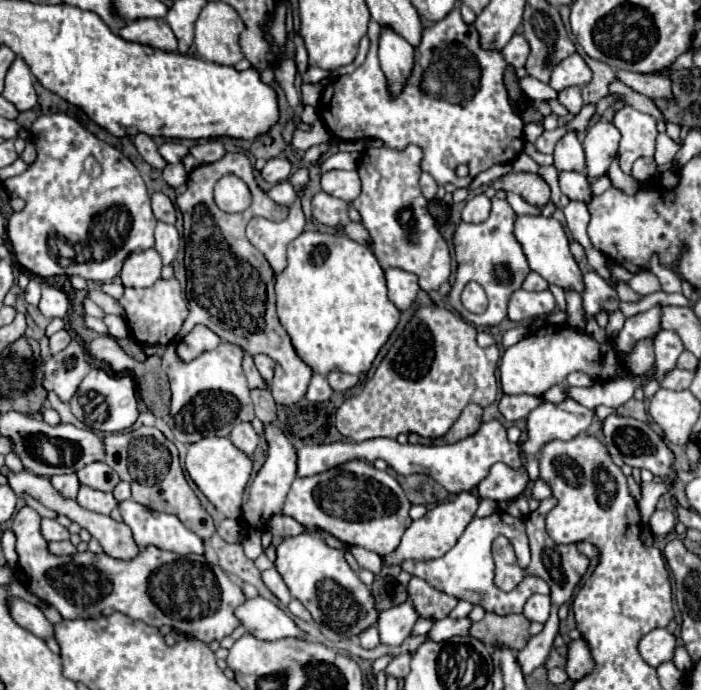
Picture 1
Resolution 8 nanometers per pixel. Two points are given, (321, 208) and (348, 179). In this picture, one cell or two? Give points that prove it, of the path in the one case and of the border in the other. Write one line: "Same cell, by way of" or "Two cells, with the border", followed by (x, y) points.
Two cells, with the border (321, 191), (326, 192), (326, 194), (330, 194), (330, 196), (334, 196), (334, 198), (344, 200), (344, 202), (347, 202), (349, 204)

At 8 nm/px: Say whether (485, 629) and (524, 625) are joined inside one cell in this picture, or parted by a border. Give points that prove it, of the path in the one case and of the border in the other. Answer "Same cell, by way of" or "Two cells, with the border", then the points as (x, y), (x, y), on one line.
Same cell, by way of (503, 628)

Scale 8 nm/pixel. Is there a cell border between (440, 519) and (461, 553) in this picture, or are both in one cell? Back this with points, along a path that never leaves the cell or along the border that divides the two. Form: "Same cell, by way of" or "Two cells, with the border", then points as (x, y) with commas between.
Two cells, with the border (401, 565), (404, 560), (409, 559), (424, 561), (442, 557), (456, 545), (466, 526), (475, 517)

